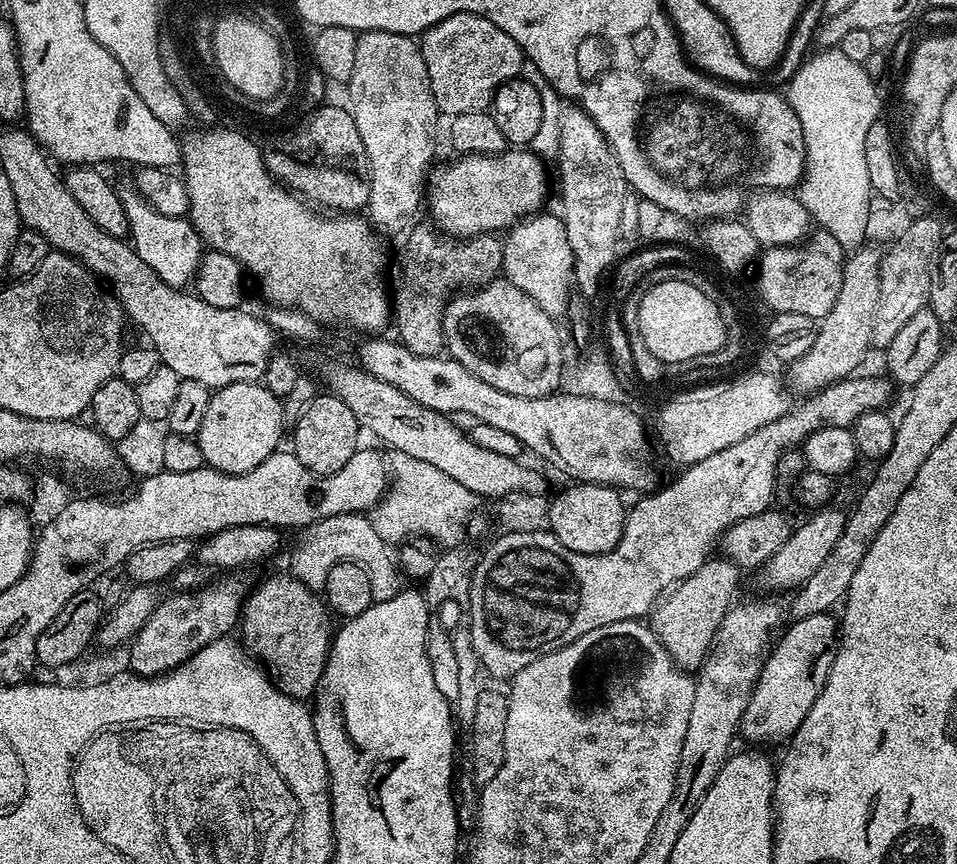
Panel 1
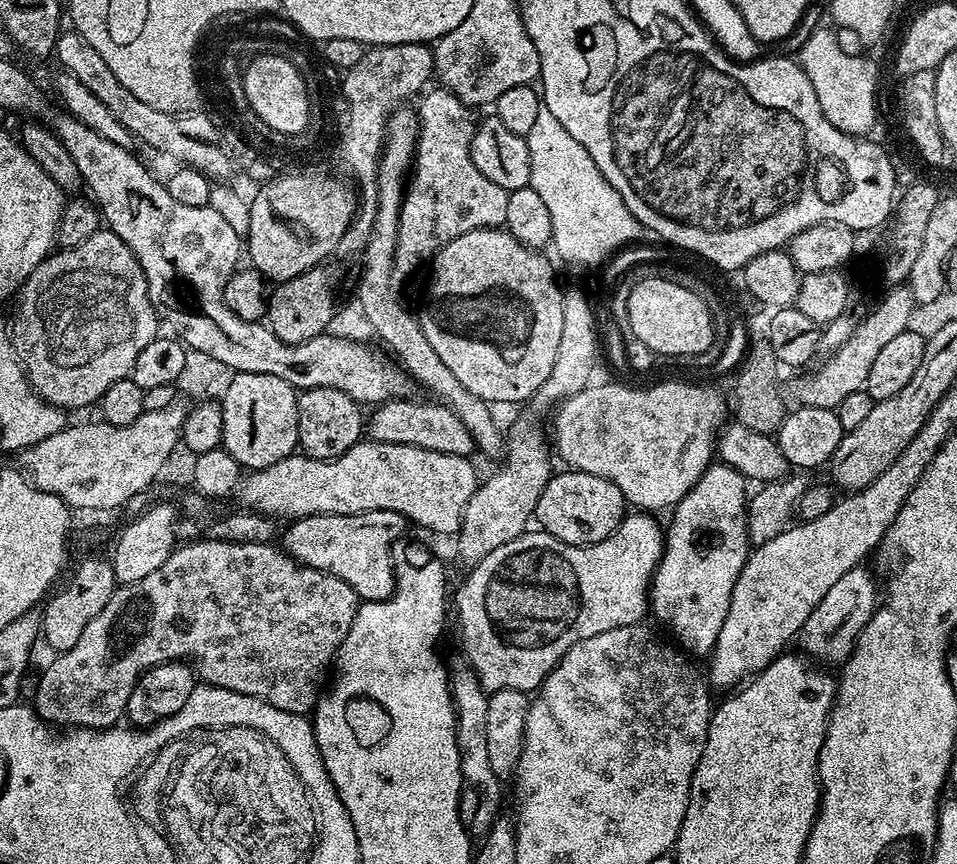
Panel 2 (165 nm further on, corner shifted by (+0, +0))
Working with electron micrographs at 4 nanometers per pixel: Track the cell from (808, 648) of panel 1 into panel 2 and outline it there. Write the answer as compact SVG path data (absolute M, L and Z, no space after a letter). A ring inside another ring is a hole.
M864 566L851 568L846 574L842 574L842 578L838 578L838 582L834 582L834 586L830 586L826 598L822 598L818 606L814 606L798 637L799 643L804 643L804 648L813 656L813 661L824 666L843 665L852 655L852 647L856 645L861 630L866 626L866 622L870 622L877 607L878 588L876 592L875 578Z

